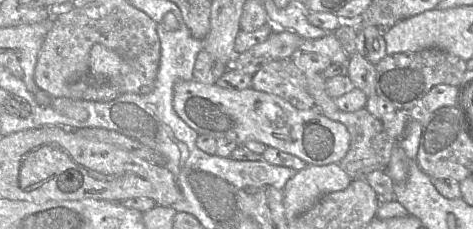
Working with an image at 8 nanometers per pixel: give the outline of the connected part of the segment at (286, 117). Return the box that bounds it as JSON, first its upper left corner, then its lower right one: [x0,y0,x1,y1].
[173,81,351,166]

